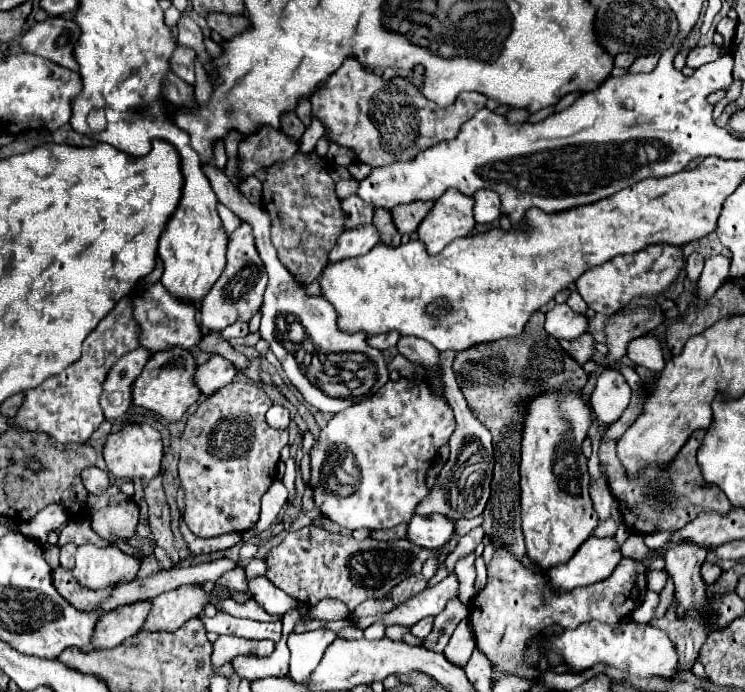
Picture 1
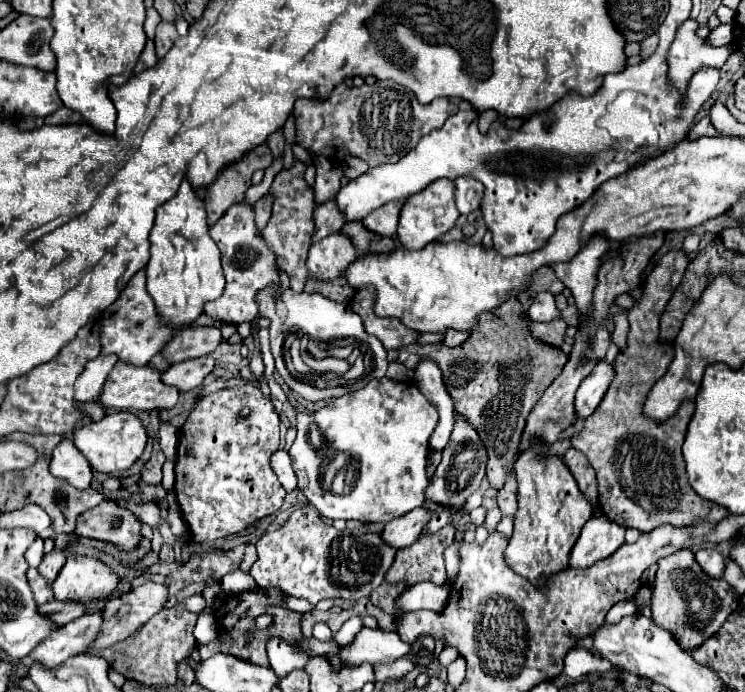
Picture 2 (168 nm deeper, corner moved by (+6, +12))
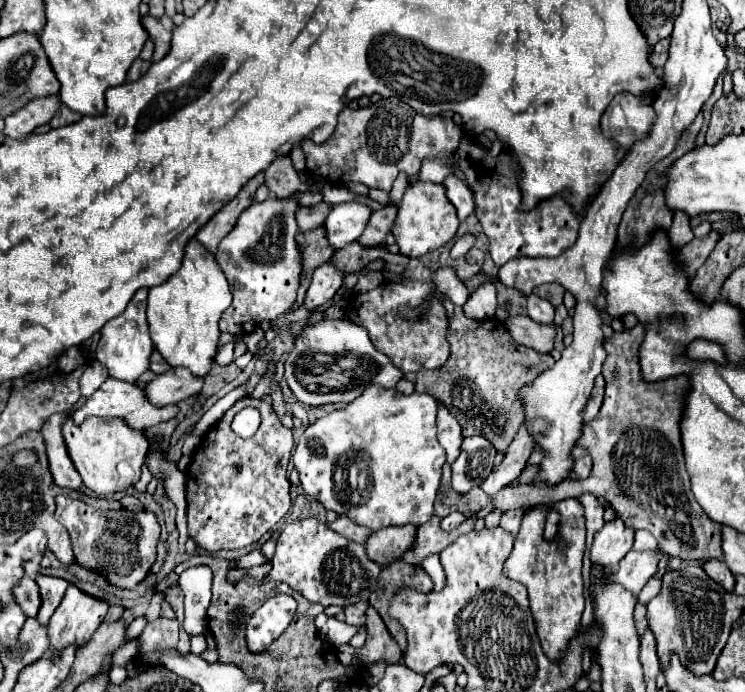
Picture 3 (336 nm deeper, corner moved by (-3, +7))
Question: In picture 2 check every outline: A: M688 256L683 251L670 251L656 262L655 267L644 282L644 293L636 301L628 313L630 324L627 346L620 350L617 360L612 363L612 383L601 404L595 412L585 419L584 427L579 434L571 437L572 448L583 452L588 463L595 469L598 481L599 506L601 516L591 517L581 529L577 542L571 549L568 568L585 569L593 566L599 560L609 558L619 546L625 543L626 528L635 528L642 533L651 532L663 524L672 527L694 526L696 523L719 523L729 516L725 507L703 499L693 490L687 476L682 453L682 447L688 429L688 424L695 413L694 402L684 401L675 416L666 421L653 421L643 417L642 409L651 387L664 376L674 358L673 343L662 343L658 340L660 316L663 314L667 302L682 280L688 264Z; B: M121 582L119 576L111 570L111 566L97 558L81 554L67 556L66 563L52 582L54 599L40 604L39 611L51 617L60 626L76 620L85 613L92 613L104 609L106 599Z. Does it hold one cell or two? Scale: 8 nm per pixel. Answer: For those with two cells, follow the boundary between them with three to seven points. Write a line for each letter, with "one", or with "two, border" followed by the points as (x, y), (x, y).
A: two, border (602, 514), (614, 521), (625, 529)
B: two, border (54, 599), (77, 600), (87, 607), (87, 612)

